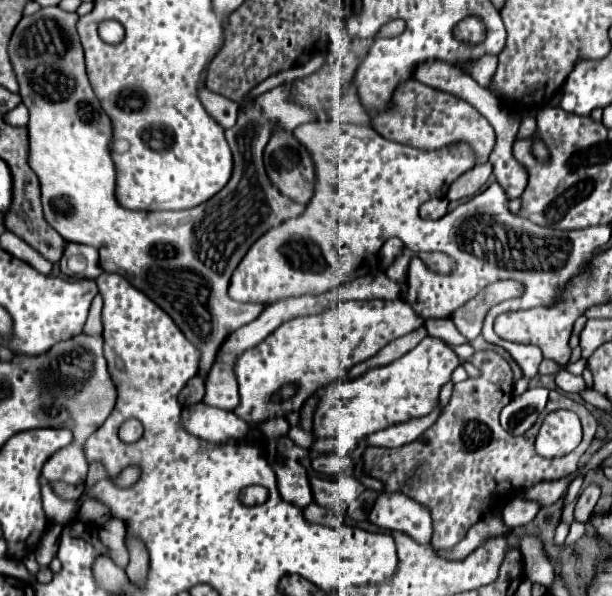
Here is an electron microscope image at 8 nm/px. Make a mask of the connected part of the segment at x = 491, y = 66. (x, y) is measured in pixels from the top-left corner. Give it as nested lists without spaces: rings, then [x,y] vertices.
[[[481,57],[479,61],[475,61],[475,67],[471,67],[469,73],[483,89],[491,91],[495,69],[497,69],[497,57]]]

